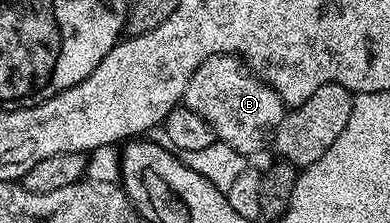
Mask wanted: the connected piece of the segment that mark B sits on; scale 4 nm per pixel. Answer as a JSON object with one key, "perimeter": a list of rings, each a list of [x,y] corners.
{"perimeter":[[[232,54],[209,56],[207,62],[191,74],[183,104],[195,110],[199,118],[207,118],[214,137],[231,146],[242,158],[249,158],[272,145],[273,135],[287,111],[274,88],[266,80],[260,80],[240,56]]]}

